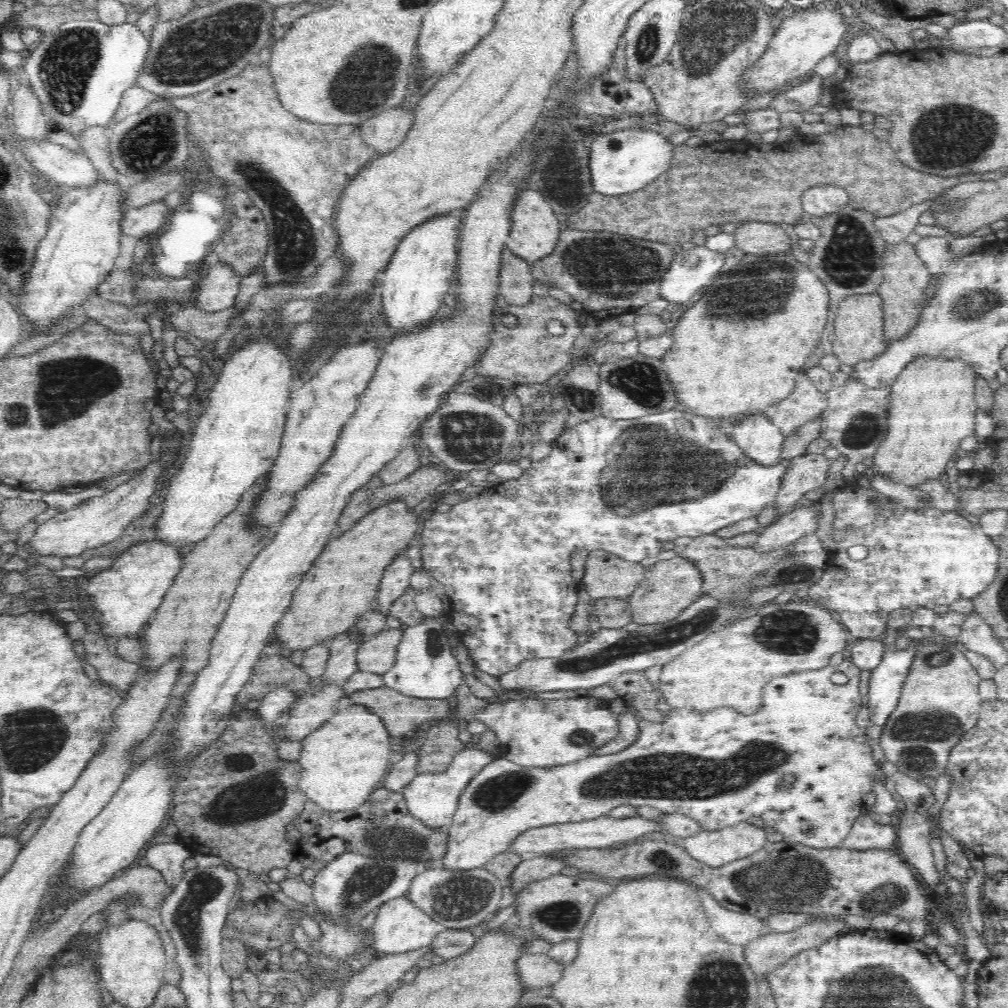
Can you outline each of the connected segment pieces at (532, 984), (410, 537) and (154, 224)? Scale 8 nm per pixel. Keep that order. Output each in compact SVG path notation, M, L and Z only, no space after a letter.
M544 953L522 954L517 960L517 973L526 989L550 987L560 980L563 966Z
M390 501L362 517L350 530L344 531L338 538L324 546L322 554L314 560L314 566L306 572L300 588L292 594L292 604L275 627L274 637L286 649L300 650L310 648L324 641L329 641L336 634L347 632L368 612L384 576L384 570L390 566L394 556L402 554L417 541L416 532L420 530L417 509L410 510L404 501Z
M160 200L150 202L146 206L130 208L124 212L124 218L121 220L121 232L142 239L148 234L154 234L162 226L168 224L173 211L168 210Z

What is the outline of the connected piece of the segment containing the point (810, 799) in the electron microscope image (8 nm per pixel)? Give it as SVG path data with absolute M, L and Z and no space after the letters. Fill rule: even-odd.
M844 660L840 665L828 665L818 670L808 670L808 672L798 672L798 674L788 674L788 676L778 676L772 678L766 688L764 688L764 702L760 706L760 710L756 714L744 716L738 714L734 708L716 708L712 712L696 712L692 706L684 706L684 708L674 708L666 713L664 720L661 723L642 720L638 721L639 735L637 739L629 747L624 750L609 754L609 755L594 755L590 758L584 758L578 762L570 762L570 764L560 764L554 768L540 768L538 766L520 766L510 762L509 759L503 756L494 758L490 764L482 767L478 774L468 782L468 786L464 789L460 796L459 804L456 813L453 817L453 823L448 830L448 850L440 860L440 866L446 870L471 870L484 867L486 862L490 862L490 858L494 858L496 854L507 851L512 842L520 834L528 830L539 828L545 825L567 824L570 822L583 822L593 820L603 815L608 815L614 808L623 805L648 806L660 810L664 814L682 814L686 817L698 821L698 825L703 831L723 830L724 828L738 825L742 822L750 822L753 817L763 820L768 825L770 830L779 832L784 836L784 839L810 846L811 848L830 849L841 847L844 840L850 835L854 822L862 815L865 810L863 802L864 796L868 792L873 792L874 780L885 780L885 775L882 773L881 763L874 759L874 753L868 743L866 731L856 725L856 714L862 706L860 701L860 669L850 660ZM834 672L842 672L846 674L849 680L842 686L834 684L830 678ZM786 774L793 774L795 781L788 787L782 785L782 777Z

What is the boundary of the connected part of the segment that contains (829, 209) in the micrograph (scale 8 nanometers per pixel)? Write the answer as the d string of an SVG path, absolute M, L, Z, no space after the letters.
M818 185L810 187L802 193L801 203L808 216L826 216L839 211L853 198L849 196L846 189L834 185Z

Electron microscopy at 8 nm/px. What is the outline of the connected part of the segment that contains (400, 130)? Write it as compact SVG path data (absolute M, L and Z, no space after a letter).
M399 105L365 120L359 125L362 140L381 154L394 150L410 131L414 112L415 109L405 111Z

